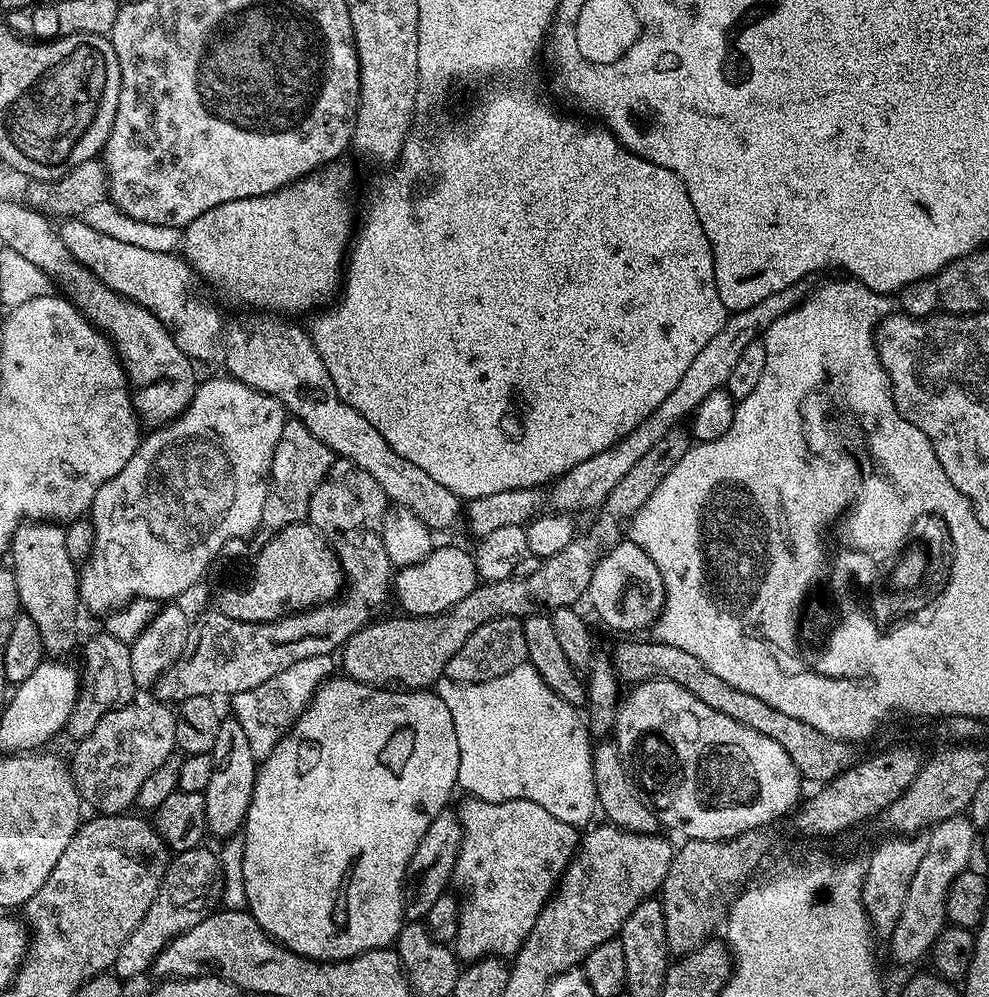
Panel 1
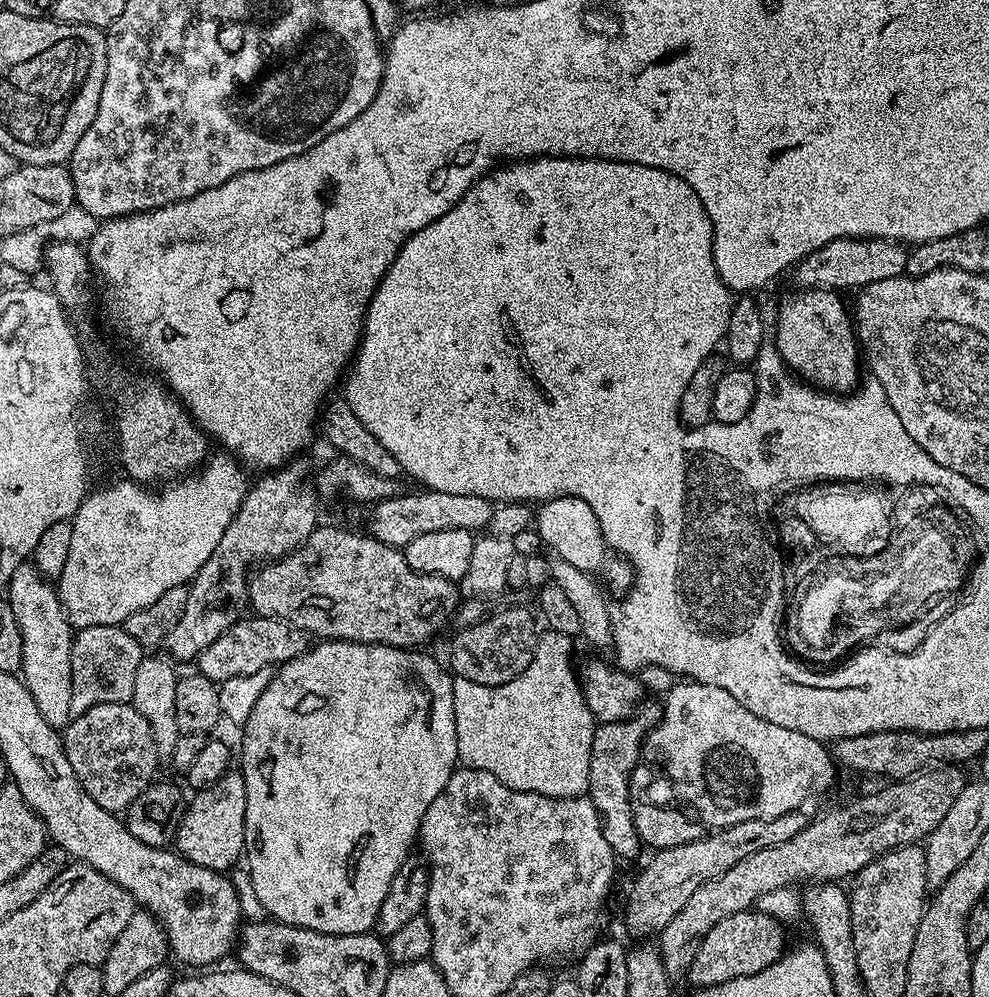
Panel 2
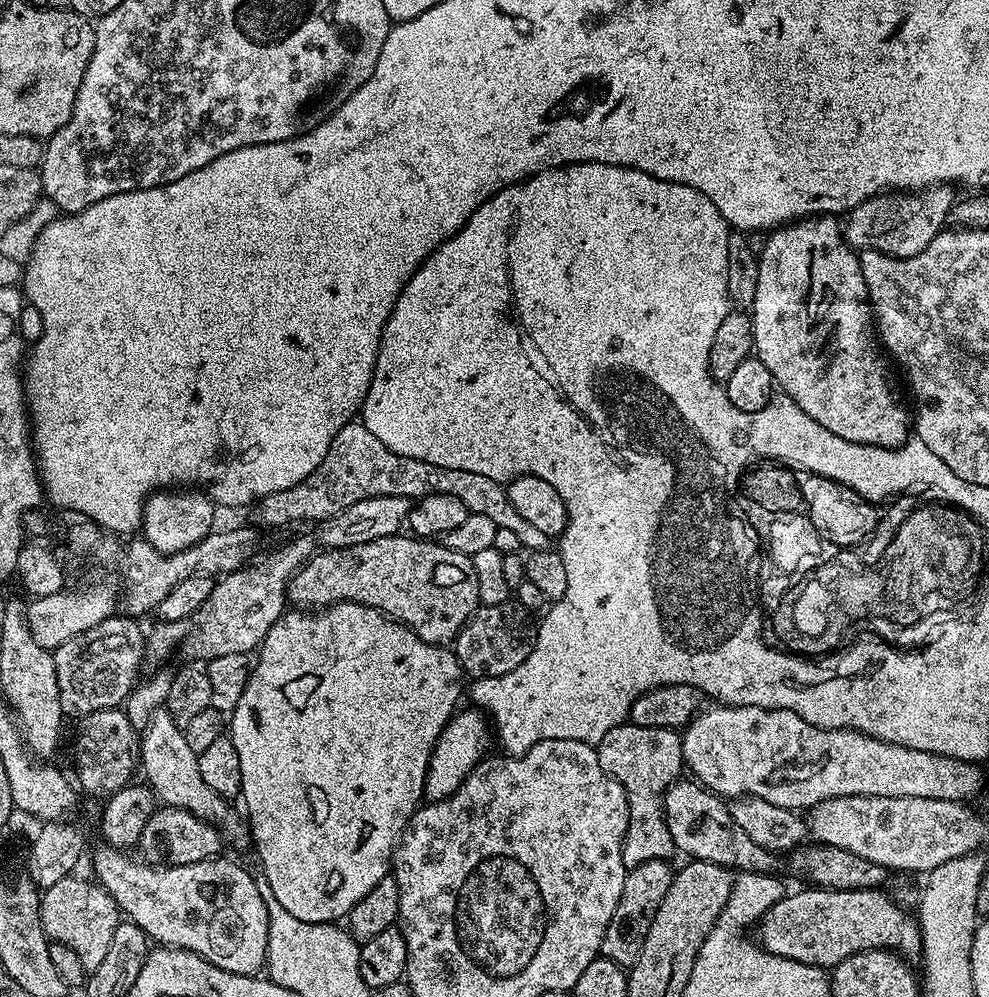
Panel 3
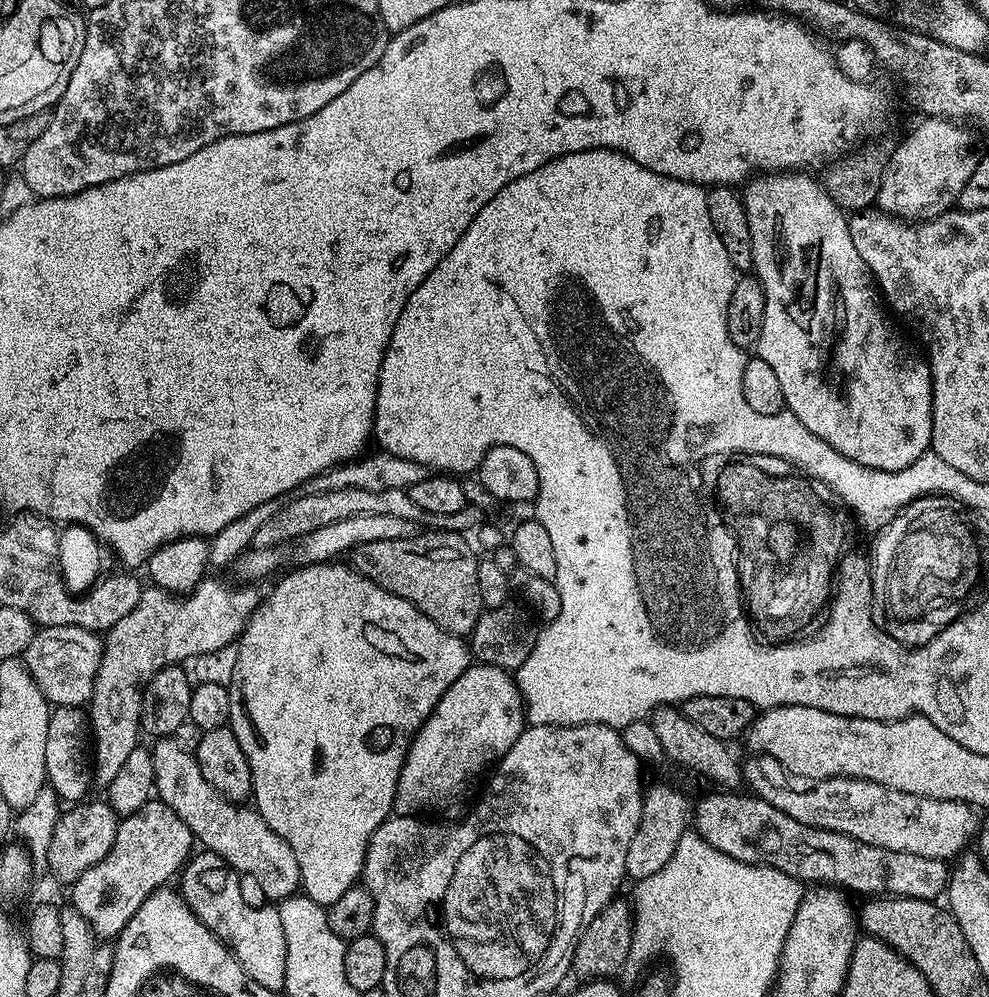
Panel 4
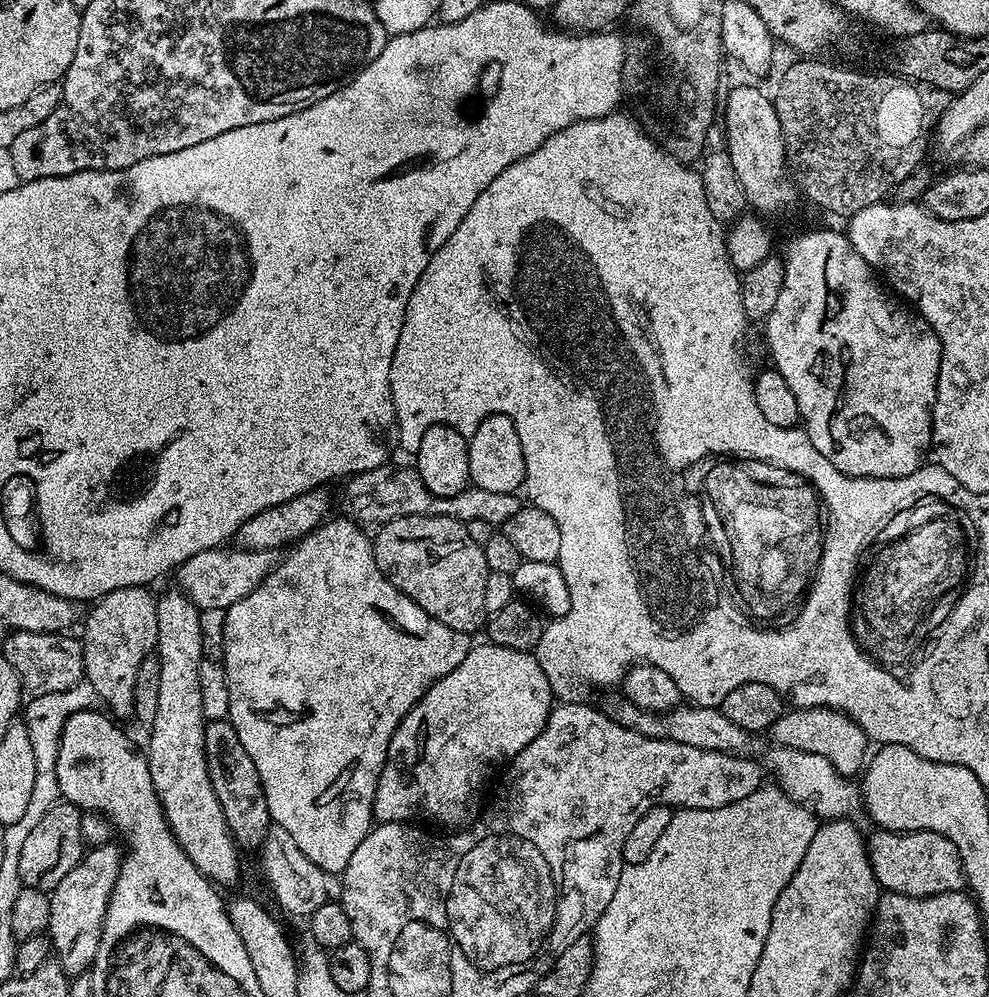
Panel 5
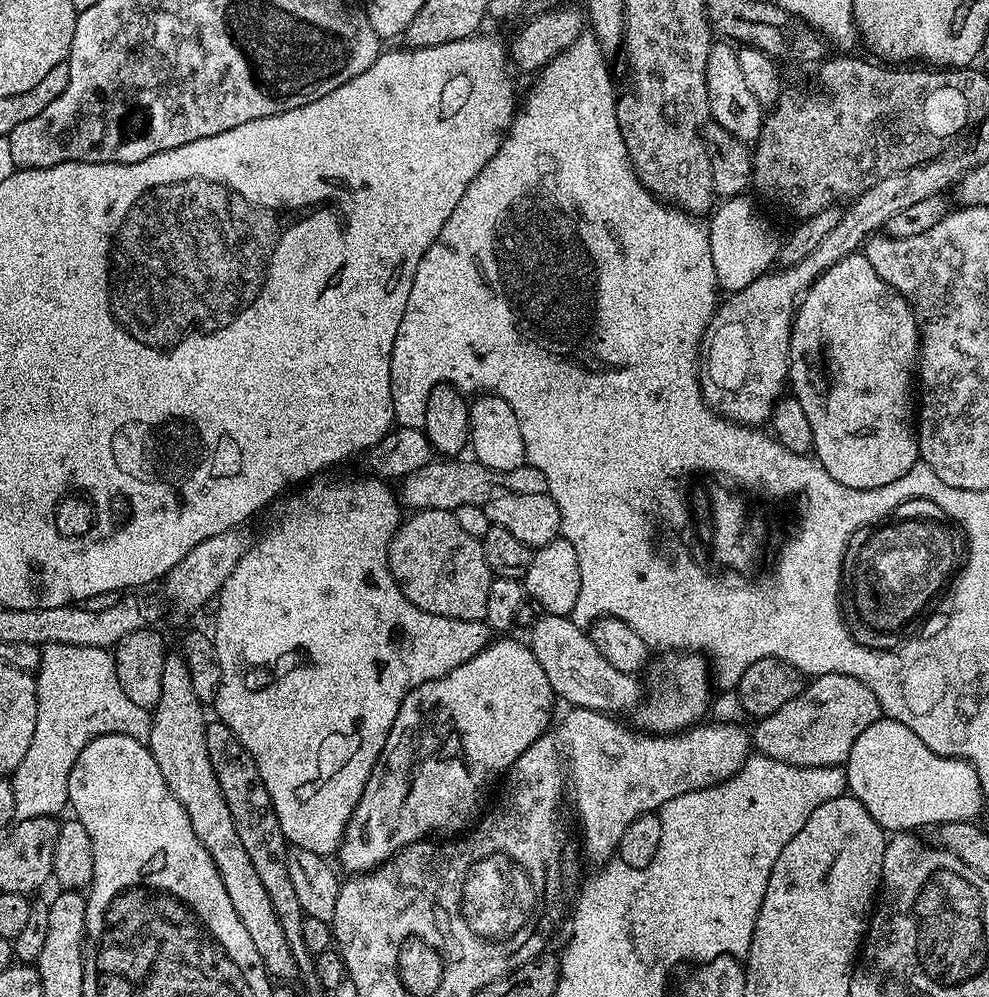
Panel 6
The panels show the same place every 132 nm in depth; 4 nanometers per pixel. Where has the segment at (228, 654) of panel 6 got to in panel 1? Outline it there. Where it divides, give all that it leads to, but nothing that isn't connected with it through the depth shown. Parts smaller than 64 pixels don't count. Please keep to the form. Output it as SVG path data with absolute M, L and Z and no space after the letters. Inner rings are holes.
M343 674L333 675L325 679L312 696L312 700L305 707L301 716L293 722L293 726L273 748L273 752L266 757L259 765L254 790L252 791L252 804L248 808L248 817L244 820L242 837L244 836L244 853L240 856L240 876L244 879L244 900L247 911L251 912L252 917L262 926L264 933L277 940L279 944L284 944L292 952L297 952L303 956L309 956L312 960L321 962L326 960L348 960L351 956L357 956L360 952L369 952L375 948L386 948L395 945L396 937L399 936L401 928L406 921L404 918L404 875L410 866L410 858L414 858L414 850L418 850L418 842L422 842L422 834L430 830L430 822L438 818L440 812L449 807L448 799L452 796L452 791L457 791L458 785L458 734L454 734L454 718L450 718L450 710L446 707L446 702L437 696L432 690L393 690L388 686L377 686L375 684L363 684L358 680L352 680Z

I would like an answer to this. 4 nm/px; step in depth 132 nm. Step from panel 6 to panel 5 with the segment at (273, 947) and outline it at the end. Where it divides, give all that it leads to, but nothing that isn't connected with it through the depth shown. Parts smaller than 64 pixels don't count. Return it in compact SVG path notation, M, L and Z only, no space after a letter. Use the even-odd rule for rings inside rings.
M179 590L159 593L156 602L158 614L158 642L155 659L160 661L160 681L158 682L158 710L154 714L154 722L150 726L152 732L148 736L148 752L146 759L150 778L154 782L154 790L164 807L164 816L168 819L174 838L182 846L182 850L194 862L194 866L207 880L217 886L232 884L240 876L241 849L228 829L226 814L222 814L222 806L218 802L218 794L214 794L214 786L210 786L210 774L206 766L206 750L204 749L204 725L202 714L202 686L199 684L202 674L202 662L206 659L203 650L200 609L196 608L190 598Z

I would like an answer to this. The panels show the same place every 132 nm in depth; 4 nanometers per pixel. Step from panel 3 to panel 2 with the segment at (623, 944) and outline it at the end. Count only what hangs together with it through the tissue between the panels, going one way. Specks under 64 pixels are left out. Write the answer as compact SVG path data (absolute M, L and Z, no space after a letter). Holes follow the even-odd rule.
M797 810L769 820L738 822L729 828L709 831L694 842L653 851L648 865L637 874L628 892L628 901L624 904L625 930L632 936L640 936L636 938L651 937L648 936L651 932L652 935L660 933L666 922L670 922L670 918L690 902L690 894L694 894L698 886L726 874L730 866L738 866L742 858L750 858L750 854L758 854L758 850L770 850L782 846L782 842L790 842L794 834L809 824L809 817L804 817L804 814Z

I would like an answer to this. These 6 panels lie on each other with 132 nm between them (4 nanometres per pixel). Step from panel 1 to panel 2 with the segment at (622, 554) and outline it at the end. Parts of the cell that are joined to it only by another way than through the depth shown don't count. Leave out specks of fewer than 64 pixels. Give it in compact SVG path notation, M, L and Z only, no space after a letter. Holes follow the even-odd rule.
M554 496L545 499L539 507L534 512L535 530L541 541L547 547L549 544L556 551L557 557L570 562L570 566L578 566L578 570L589 574L596 574L596 571L605 563L604 580L608 583L609 590L620 592L619 594L627 593L634 579L632 566L623 558L608 560L610 549L604 543L604 535L598 526L598 518L594 518L594 510L590 510L587 502L582 502L582 498L577 496Z

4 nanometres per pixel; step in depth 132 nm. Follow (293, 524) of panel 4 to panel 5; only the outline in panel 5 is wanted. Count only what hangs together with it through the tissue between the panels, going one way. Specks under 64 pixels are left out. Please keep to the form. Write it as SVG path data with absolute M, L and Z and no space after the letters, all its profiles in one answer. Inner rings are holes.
M389 462L374 470L357 472L345 483L348 485L345 486L344 497L338 500L338 504L344 507L343 515L347 519L355 520L364 526L379 526L403 516L449 516L465 522L477 520L502 526L510 518L514 518L514 514L518 514L522 507L521 497L515 492L493 494L490 490L475 486L469 486L462 490L462 494L454 494L450 498L435 496L430 494L430 490L426 490L415 467L395 468L394 464Z

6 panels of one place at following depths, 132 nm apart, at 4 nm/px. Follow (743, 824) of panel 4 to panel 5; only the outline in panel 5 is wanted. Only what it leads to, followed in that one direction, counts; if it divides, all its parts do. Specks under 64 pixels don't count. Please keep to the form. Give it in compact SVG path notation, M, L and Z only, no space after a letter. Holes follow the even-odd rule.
M883 830L873 831L873 836L867 837L868 861L874 870L876 883L884 892L897 892L907 896L933 896L943 892L958 892L965 887L966 881L962 870L962 858L950 842L937 832L885 832Z

